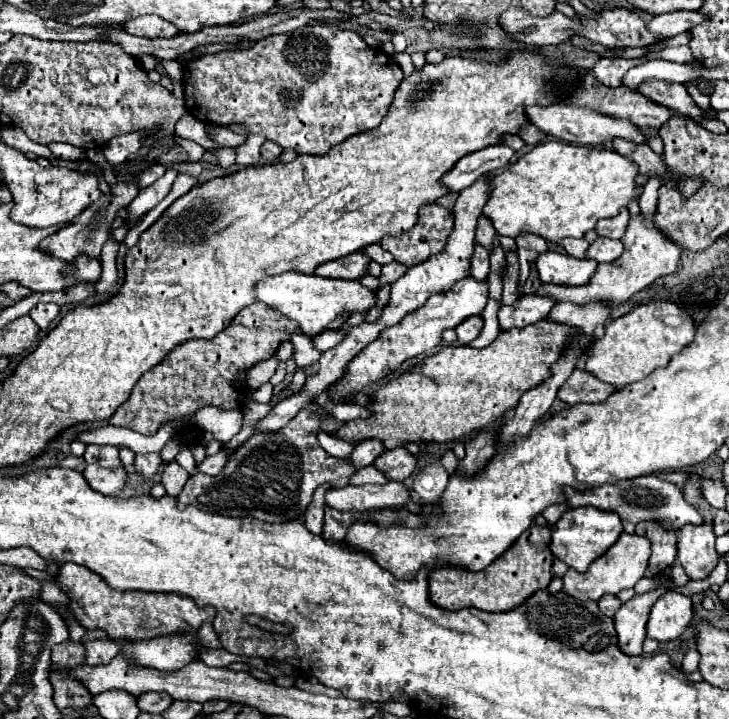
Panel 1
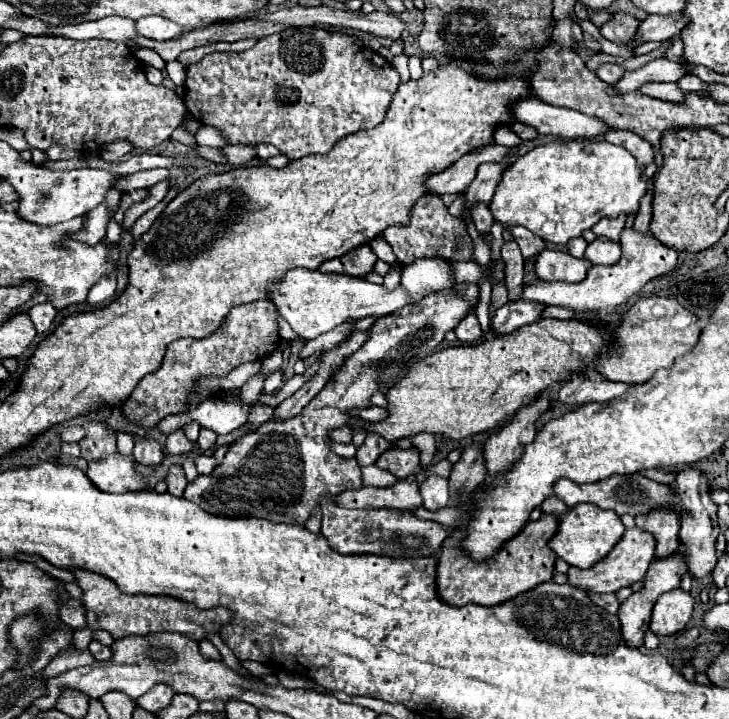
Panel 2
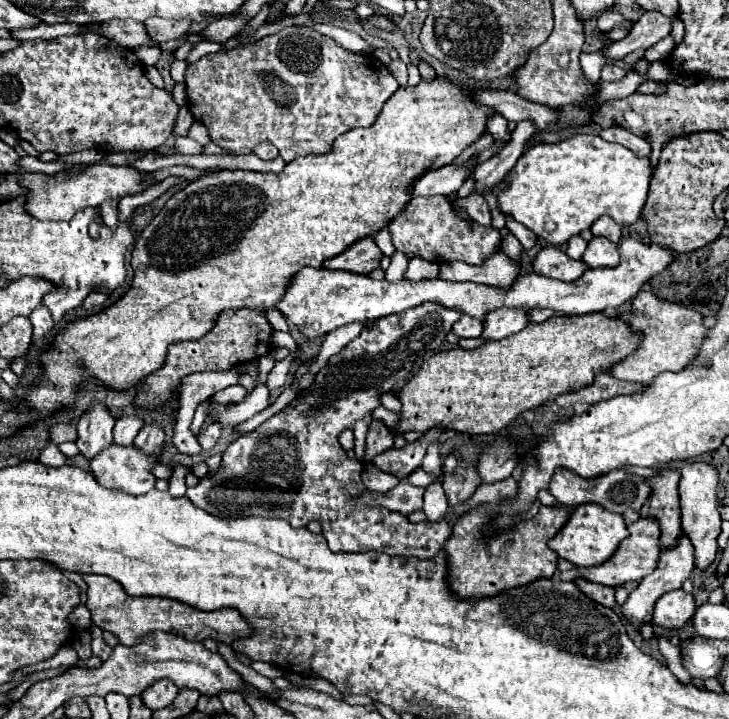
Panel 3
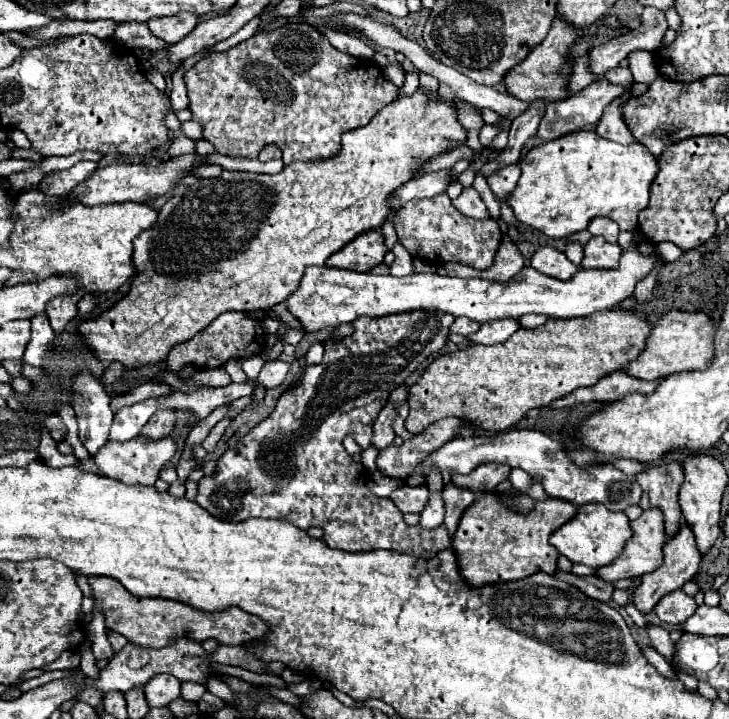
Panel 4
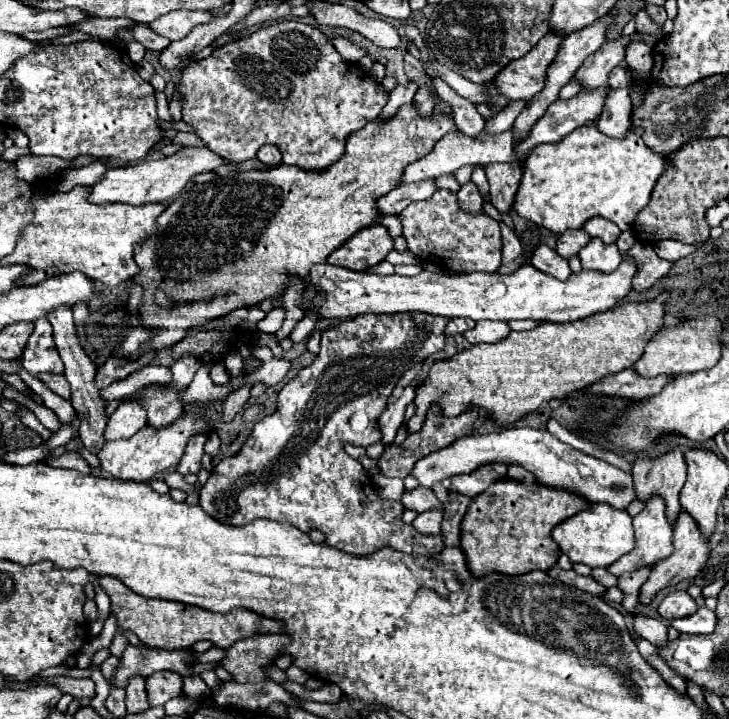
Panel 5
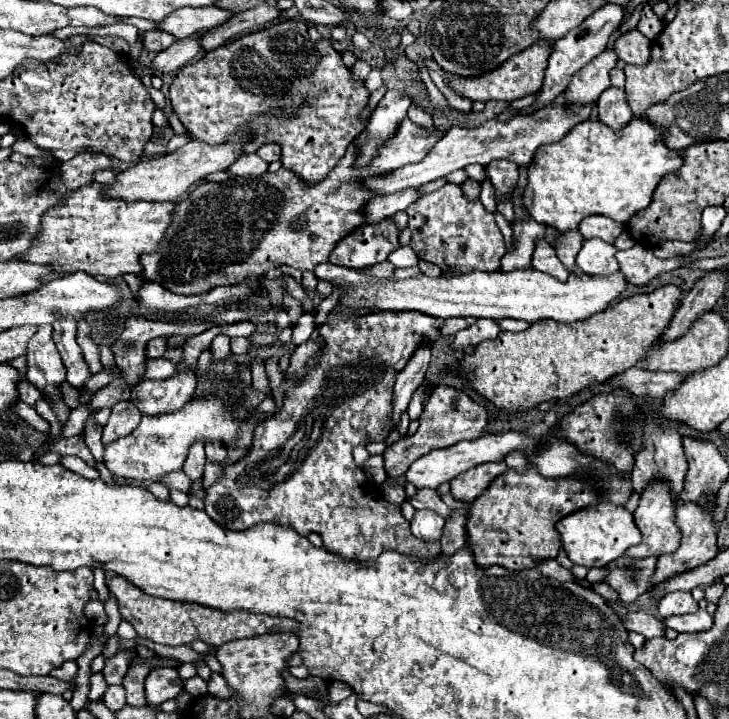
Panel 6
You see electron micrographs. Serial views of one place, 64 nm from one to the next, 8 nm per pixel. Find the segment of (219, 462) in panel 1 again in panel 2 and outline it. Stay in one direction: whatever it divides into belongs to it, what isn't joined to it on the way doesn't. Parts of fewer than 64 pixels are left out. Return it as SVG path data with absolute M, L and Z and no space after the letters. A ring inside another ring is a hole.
M200 456L200 458L196 458L198 474L212 474L216 470L216 466L218 466L218 462L216 462L214 456Z

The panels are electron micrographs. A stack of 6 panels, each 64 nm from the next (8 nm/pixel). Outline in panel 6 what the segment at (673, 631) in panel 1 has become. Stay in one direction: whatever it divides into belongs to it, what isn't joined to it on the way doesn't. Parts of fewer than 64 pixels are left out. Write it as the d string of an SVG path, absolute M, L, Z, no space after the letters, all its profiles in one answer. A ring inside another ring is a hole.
M670 592L658 604L660 616L670 618L674 614L690 614L698 610L698 602L692 598L690 592Z

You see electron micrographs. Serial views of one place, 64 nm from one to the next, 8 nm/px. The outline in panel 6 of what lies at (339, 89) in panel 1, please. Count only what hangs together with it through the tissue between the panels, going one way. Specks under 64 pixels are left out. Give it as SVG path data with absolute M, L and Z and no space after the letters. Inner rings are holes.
M282 20L270 28L236 38L208 52L202 60L190 62L180 68L170 86L170 102L180 122L194 138L206 144L222 144L222 140L226 140L230 132L234 132L234 128L250 124L248 120L254 120L254 116L262 116L262 112L278 112L278 108L298 108L302 100L312 100L306 108L302 108L302 114L298 112L298 116L294 116L294 120L270 124L270 132L258 132L258 140L254 140L254 144L246 144L246 154L256 152L262 144L268 142L278 144L282 148L282 166L296 172L308 184L324 180L344 156L354 136L358 136L358 132L366 128L368 118L362 118L362 110L368 106L368 98L370 90L364 86L364 82L356 82L352 78L350 68L344 66L332 42L326 40L314 24L302 20Z

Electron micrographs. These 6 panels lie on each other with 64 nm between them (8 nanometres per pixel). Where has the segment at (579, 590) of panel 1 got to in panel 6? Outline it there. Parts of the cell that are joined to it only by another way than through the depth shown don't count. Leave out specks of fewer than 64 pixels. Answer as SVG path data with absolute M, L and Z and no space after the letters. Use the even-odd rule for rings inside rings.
M654 480L646 492L640 496L640 504L634 512L634 522L642 534L642 542L626 552L628 558L646 558L646 556L662 556L670 554L680 544L680 530L674 522L674 504L670 498L670 486L666 486L664 480Z

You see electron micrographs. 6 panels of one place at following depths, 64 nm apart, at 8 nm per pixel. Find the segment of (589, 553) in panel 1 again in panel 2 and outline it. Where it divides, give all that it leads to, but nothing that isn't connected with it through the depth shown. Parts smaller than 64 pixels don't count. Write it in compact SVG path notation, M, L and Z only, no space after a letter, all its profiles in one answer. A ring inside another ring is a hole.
M578 504L560 516L558 532L552 536L548 546L558 558L568 562L570 566L590 568L616 546L616 542L622 538L622 532L624 524L616 512L602 510L594 504Z

